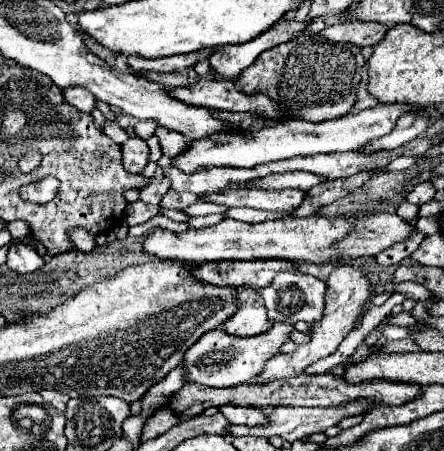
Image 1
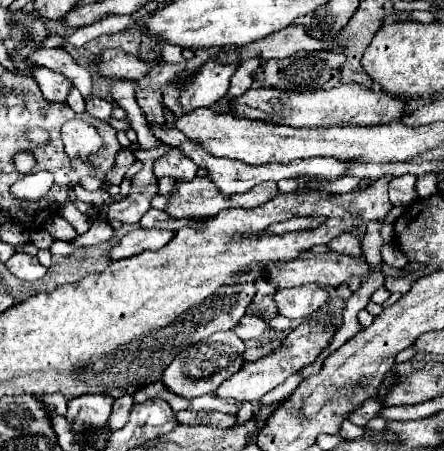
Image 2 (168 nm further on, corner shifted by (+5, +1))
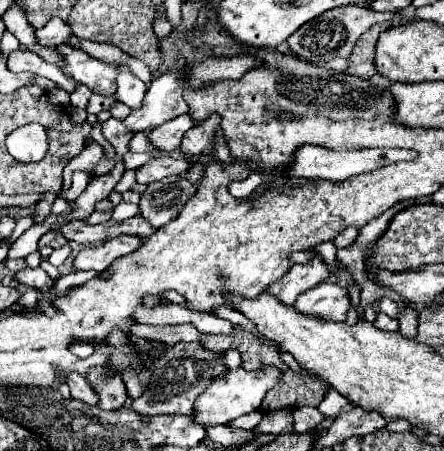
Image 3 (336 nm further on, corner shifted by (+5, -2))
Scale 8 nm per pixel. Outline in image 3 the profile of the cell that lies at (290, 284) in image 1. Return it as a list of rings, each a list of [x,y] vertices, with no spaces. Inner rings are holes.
[[[320,283],[318,287],[298,295],[294,309],[316,319],[344,321],[350,309],[350,299],[344,287],[334,283]]]

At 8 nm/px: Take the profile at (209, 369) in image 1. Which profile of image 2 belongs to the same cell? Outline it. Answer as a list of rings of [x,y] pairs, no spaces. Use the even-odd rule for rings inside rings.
[[[214,332],[212,336],[208,336],[206,340],[190,346],[188,350],[180,352],[170,366],[164,370],[162,374],[162,384],[182,396],[182,398],[196,398],[196,396],[204,396],[214,392],[214,388],[218,388],[218,384],[222,384],[224,380],[228,380],[234,372],[238,372],[240,368],[240,356],[244,352],[244,342],[232,332]]]

